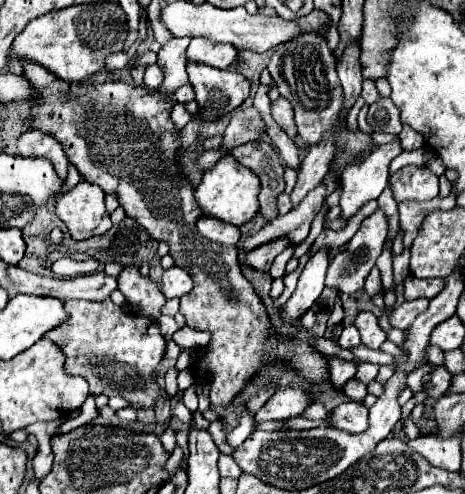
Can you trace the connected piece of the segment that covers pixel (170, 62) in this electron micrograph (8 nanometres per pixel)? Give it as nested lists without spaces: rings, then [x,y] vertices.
[[[174,36],[170,42],[166,42],[158,52],[158,66],[164,72],[164,84],[158,88],[164,96],[172,96],[176,88],[182,84],[188,84],[186,74],[186,48],[192,38],[178,38]]]

